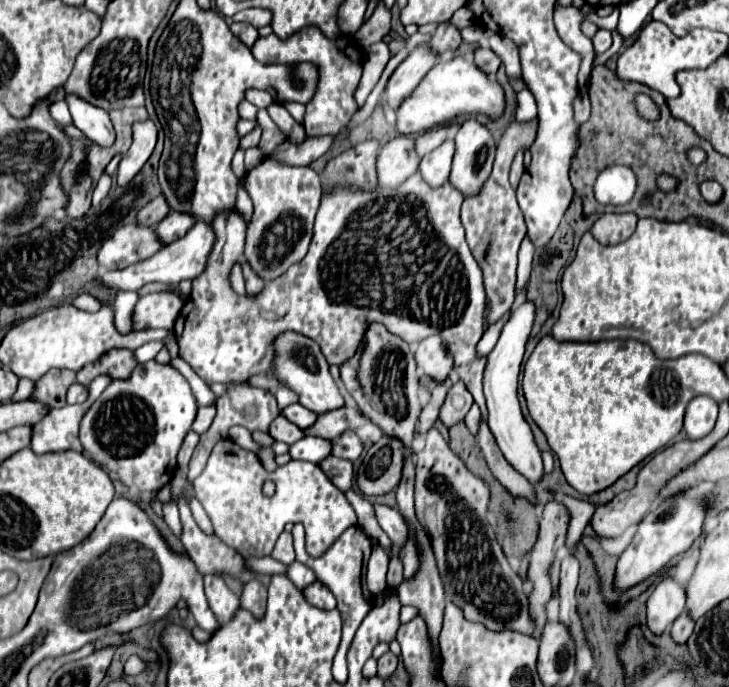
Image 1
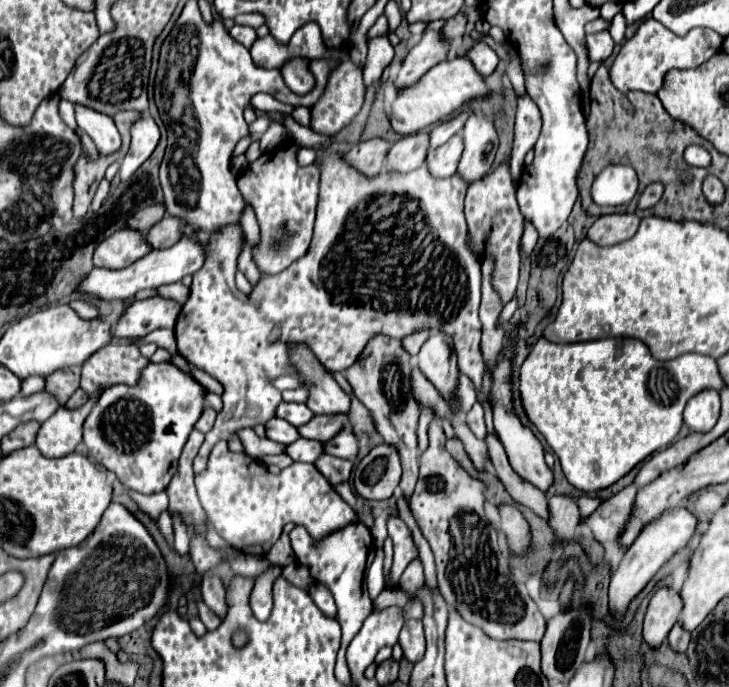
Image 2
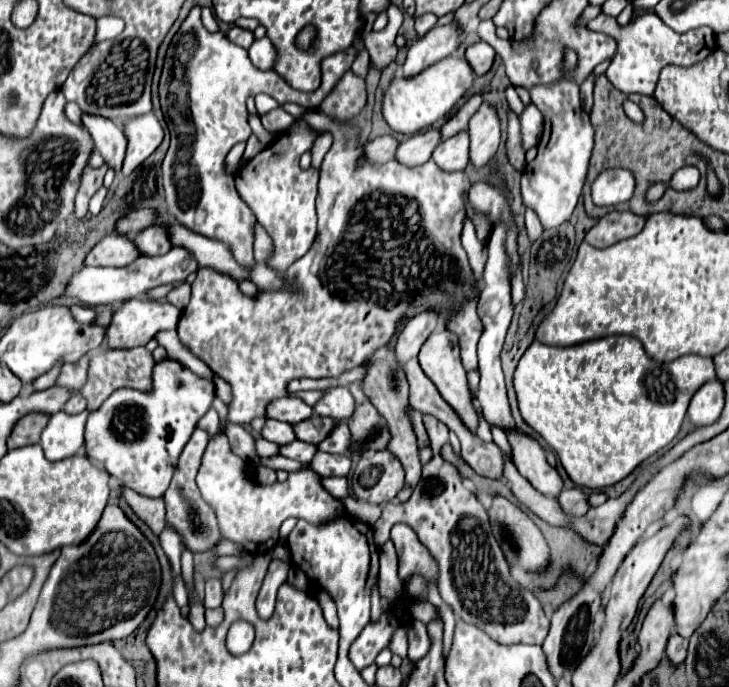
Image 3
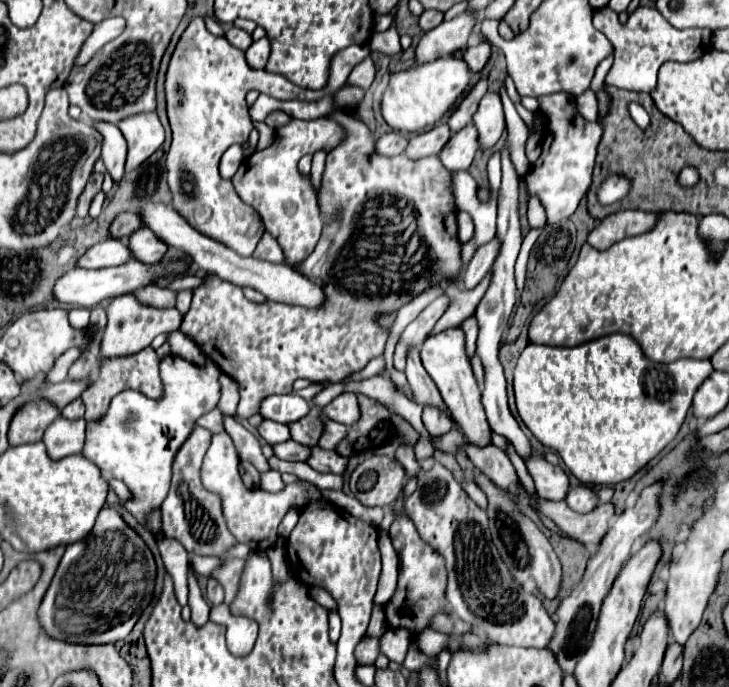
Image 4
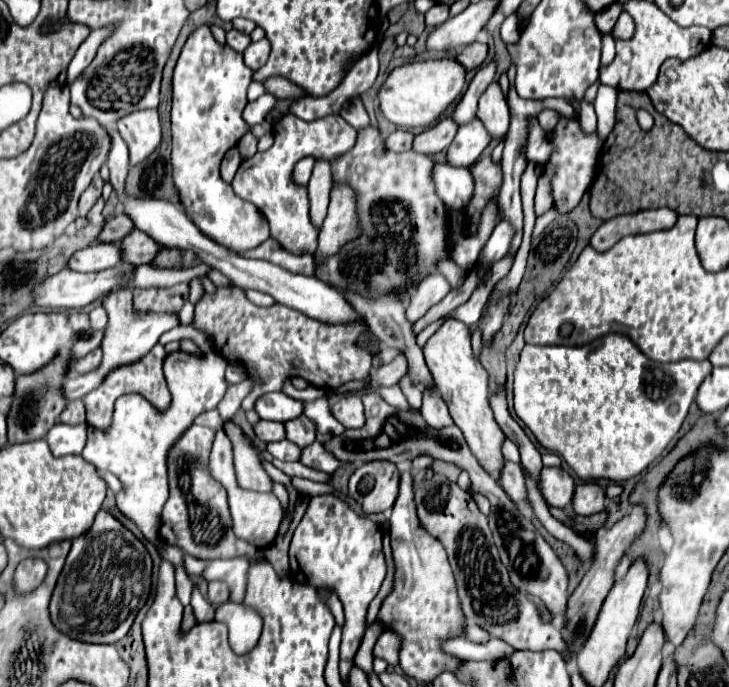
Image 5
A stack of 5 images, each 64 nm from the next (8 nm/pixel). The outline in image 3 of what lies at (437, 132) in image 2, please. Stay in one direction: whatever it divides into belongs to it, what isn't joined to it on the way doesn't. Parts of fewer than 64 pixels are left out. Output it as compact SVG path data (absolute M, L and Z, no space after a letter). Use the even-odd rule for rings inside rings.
M480 96L470 98L446 124L442 124L442 126L440 126L440 142L448 140L452 134L458 134L458 132L466 130L470 116L480 108L480 104L482 104L482 98L480 98Z

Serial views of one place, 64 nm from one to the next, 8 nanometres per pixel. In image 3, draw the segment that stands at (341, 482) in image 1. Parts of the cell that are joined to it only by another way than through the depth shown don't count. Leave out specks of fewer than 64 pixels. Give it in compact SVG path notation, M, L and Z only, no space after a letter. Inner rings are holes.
M318 452L310 466L322 476L322 478L334 478L334 476L348 476L350 472L350 458L348 456L336 456L336 454L326 454L326 452Z

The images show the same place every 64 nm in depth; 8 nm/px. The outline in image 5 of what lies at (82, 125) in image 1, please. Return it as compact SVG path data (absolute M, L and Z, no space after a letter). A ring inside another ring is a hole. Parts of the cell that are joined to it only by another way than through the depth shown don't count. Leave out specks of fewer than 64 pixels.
M108 130L108 136L110 136L110 152L108 152L106 164L110 168L110 184L118 192L118 198L124 204L124 212L132 218L132 222L138 230L150 234L162 246L194 252L200 258L200 262L204 262L206 266L210 266L214 270L220 270L228 280L232 280L232 284L240 286L242 290L248 290L248 288L260 290L264 294L270 294L278 304L300 310L300 312L304 312L312 318L318 318L318 320L324 320L324 322L346 322L346 320L354 320L358 316L354 312L354 308L334 288L320 282L316 276L294 274L294 272L280 268L280 266L266 262L266 260L242 258L234 250L228 250L228 248L216 244L214 240L204 236L192 224L192 220L184 214L184 210L178 204L172 204L168 200L158 200L158 198L130 198L130 196L126 196L124 194L124 180L126 180L126 174L128 174L128 148L126 148L124 140L120 138L118 130Z

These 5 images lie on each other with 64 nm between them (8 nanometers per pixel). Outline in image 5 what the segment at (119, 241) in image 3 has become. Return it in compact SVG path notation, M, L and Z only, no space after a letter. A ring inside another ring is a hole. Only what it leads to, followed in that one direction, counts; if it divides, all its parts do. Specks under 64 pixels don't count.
M96 242L72 256L68 268L78 272L100 272L106 268L114 268L122 262L122 250L118 244Z

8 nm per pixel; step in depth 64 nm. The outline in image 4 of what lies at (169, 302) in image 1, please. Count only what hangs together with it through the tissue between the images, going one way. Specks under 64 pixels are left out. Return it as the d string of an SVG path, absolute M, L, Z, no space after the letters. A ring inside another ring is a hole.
M132 294L118 296L116 300L112 300L108 304L106 312L108 312L108 326L106 326L106 330L102 334L102 342L100 342L102 356L128 356L128 354L136 354L142 348L150 346L154 336L178 330L180 320L182 320L182 314L176 308L144 306Z

